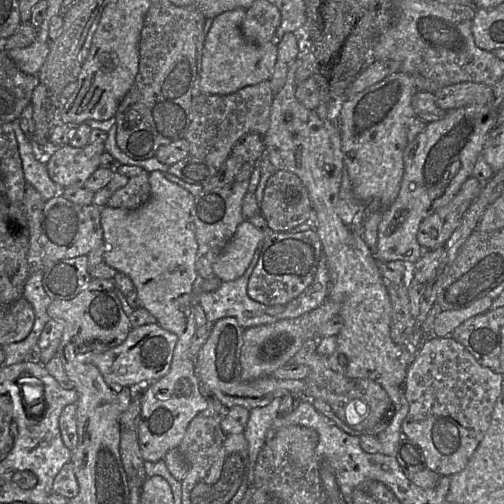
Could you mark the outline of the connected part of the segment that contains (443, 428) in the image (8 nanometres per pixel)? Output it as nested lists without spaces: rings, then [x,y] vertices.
[[[436,336],[416,352],[407,370],[405,397],[409,403],[409,412],[402,423],[402,432],[403,436],[421,448],[428,469],[439,475],[452,476],[465,468],[490,426],[502,384],[501,373],[479,364],[453,337]]]

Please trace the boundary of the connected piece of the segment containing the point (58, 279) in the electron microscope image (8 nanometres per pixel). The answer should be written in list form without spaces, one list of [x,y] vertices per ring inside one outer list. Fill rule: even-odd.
[[[86,255],[59,260],[43,268],[43,286],[52,300],[74,298],[91,279]]]

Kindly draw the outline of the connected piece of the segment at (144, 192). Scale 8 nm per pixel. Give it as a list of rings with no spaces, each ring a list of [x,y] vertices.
[[[147,171],[129,178],[128,183],[115,191],[107,202],[108,207],[137,209],[146,203],[151,196],[151,188]]]

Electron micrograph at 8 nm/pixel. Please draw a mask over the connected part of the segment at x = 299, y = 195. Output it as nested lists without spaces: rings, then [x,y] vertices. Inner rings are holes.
[[[276,171],[267,181],[261,215],[274,231],[290,231],[305,223],[313,211],[306,187],[292,172]]]

